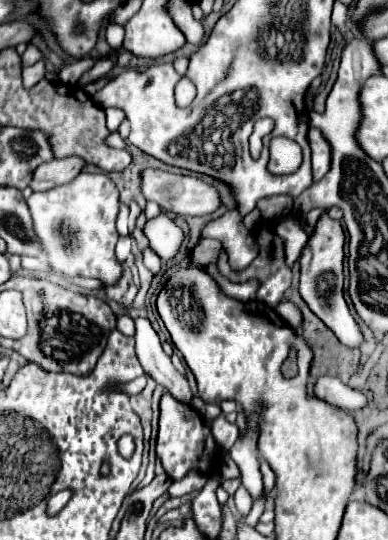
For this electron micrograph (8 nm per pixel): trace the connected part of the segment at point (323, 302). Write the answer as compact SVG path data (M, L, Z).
M327 212L319 218L319 224L313 232L313 236L309 238L307 246L301 252L299 264L301 264L301 282L299 282L299 294L301 298L307 302L307 306L311 308L311 312L329 328L333 330L333 334L339 338L339 342L351 350L359 348L365 338L363 332L359 330L359 324L355 322L355 316L349 310L349 304L345 300L343 294L343 262L345 258L344 252L345 234L343 234L343 226L337 220L331 220L327 216Z

